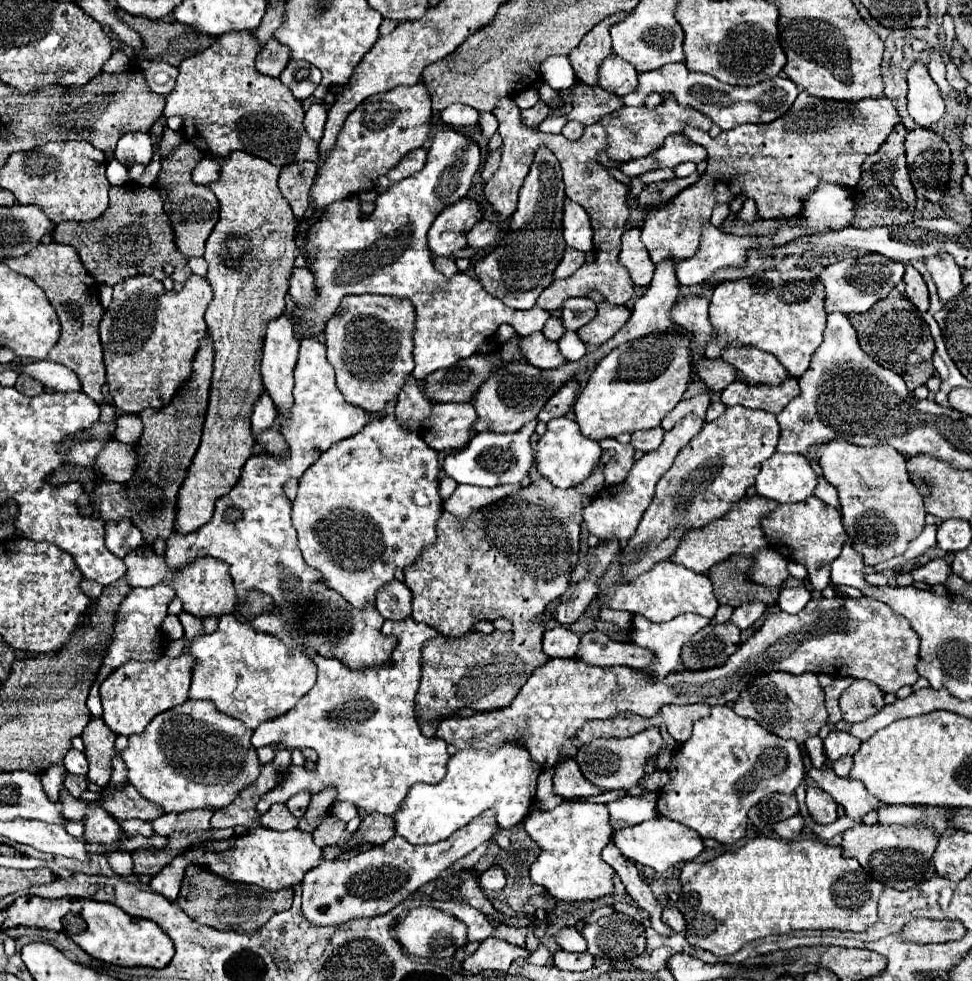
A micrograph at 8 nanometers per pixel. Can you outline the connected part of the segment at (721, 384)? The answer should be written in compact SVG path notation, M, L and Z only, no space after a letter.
M703 359L697 365L697 375L705 381L711 391L723 391L727 385L737 381L737 369L733 369L733 365L723 359Z

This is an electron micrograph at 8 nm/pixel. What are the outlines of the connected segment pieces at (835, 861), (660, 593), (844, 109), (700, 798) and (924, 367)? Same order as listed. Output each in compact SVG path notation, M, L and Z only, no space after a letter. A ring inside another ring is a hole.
M773 837L749 839L741 849L737 849L733 853L723 853L723 855L719 855L707 863L695 863L695 861L685 863L679 879L683 885L683 893L677 901L677 909L685 915L685 921L687 921L687 941L695 947L711 951L717 957L731 955L753 939L761 939L767 935L785 935L785 933L795 931L795 929L839 929L839 931L859 931L861 933L877 921L877 899L883 891L883 887L879 889L875 885L875 879L871 879L855 859L847 859L841 855L841 847L829 847L821 841L793 841L793 843L791 841L775 841Z
M663 561L663 563L653 565L653 569L639 575L631 583L625 581L621 577L621 573L603 573L599 577L599 593L609 597L611 609L631 611L633 615L639 613L653 623L667 623L667 621L671 621L677 615L687 613L687 611L711 619L719 607L707 575L693 573L693 571L689 571L681 565L675 565L671 561Z
M799 93L793 107L773 123L739 125L721 131L717 137L685 127L683 133L707 149L707 171L695 185L681 191L671 205L645 217L641 241L651 261L661 263L667 257L673 261L693 257L699 247L701 221L711 217L715 203L731 203L737 195L755 199L758 216L766 220L797 215L803 199L817 187L819 179L855 187L865 157L879 149L897 123L899 115L887 97L847 103Z
M713 705L711 715L695 721L691 739L673 753L667 773L669 783L657 793L657 813L697 831L701 837L711 837L723 845L733 845L745 837L749 809L767 793L793 793L805 777L805 765L801 749L795 741L783 741L775 733L769 733L757 725L757 721L737 717L737 713L733 713L733 709L727 705Z
M893 289L889 297L873 305L873 309L869 309L867 313L849 315L849 319L857 329L863 351L879 365L901 375L909 391L915 391L919 385L925 385L925 381L935 373L935 367L931 363L935 343L929 333L929 325L921 319L919 309L897 289Z

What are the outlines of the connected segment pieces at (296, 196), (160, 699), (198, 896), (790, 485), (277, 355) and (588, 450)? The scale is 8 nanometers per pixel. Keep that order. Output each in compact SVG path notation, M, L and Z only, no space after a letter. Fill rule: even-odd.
M311 161L291 163L283 167L279 175L279 189L283 197L289 201L297 219L303 219L309 207L309 187L313 185L315 175L317 175L317 163Z
M183 653L179 657L159 657L157 661L127 661L119 669L115 669L105 683L101 683L101 697L123 697L123 735L143 733L143 729L149 725L149 721L189 699L189 685L193 675L195 657L189 653ZM117 687L117 689L113 689Z
M189 865L185 869L185 877L181 883L181 893L177 897L177 905L197 923L221 929L221 931L237 931L237 933L255 933L261 925L265 925L271 915L287 911L293 901L293 889L279 889L277 893L269 893L265 889L257 889L257 885L237 885L233 881L225 881L215 873L199 865Z
M775 451L761 465L755 489L777 503L799 503L813 495L817 479L817 469L805 455Z
M281 315L281 317L273 319L267 325L263 359L261 359L261 377L263 377L265 391L269 393L279 415L283 415L283 417L289 417L289 409L293 407L293 369L297 365L297 353L299 353L299 341L295 339L295 329L293 329L291 317Z
M559 417L559 419L551 419L547 423L547 431L539 437L535 447L535 465L539 473L551 479L555 487L573 487L591 473L593 465L599 461L602 453L603 450L597 441L591 441L581 435L581 429L573 419Z

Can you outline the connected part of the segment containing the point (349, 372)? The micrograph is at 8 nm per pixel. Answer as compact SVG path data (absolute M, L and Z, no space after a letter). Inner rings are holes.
M351 295L341 301L341 307L335 317L327 321L325 327L325 345L327 359L335 369L337 387L345 399L353 405L359 405L371 413L383 413L385 403L395 399L405 379L413 373L413 321L415 311L407 299L387 297L387 295Z

